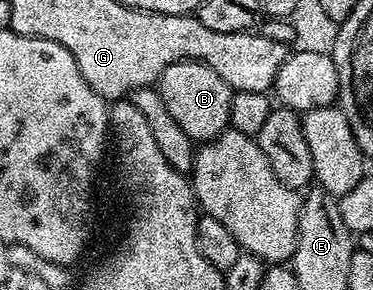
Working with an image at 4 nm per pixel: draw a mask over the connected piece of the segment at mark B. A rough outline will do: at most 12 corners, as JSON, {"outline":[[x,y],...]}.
{"outline":[[204,62],[159,79],[167,112],[194,143],[229,126],[234,91]]}

